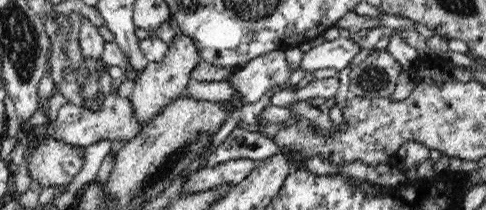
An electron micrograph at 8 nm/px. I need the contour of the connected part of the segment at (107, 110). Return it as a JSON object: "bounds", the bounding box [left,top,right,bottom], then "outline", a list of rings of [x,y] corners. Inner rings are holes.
{"bounds":[37,67,141,149],"outline":[[[108,67],[98,70],[98,83],[100,84],[100,92],[104,95],[103,107],[96,112],[88,111],[83,107],[78,107],[72,103],[64,104],[57,111],[55,120],[48,120],[48,124],[44,126],[42,131],[37,133],[37,144],[46,139],[54,139],[62,141],[70,146],[82,147],[83,149],[99,140],[130,140],[137,134],[140,134],[141,126],[132,113],[132,105],[128,97],[116,97],[112,95],[111,85],[112,78],[108,72]]]}

